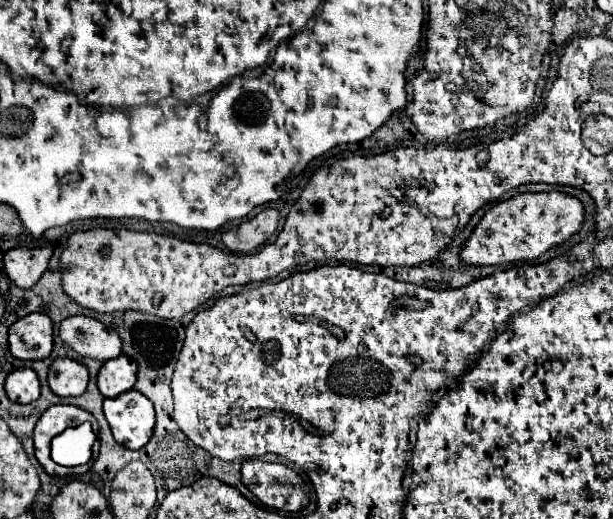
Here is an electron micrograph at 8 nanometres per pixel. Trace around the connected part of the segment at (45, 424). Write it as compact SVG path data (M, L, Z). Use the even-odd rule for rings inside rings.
M52 405L48 407L42 417L36 423L34 429L34 451L38 463L44 467L44 471L52 477L66 477L66 475L82 475L90 469L90 465L80 465L80 467L62 467L52 461L50 457L50 441L54 435L62 433L68 427L82 425L84 421L90 421L96 425L96 419L88 413L82 411L80 407L74 405Z

